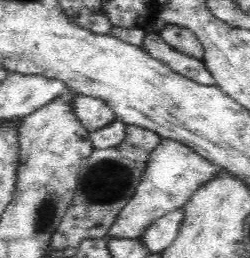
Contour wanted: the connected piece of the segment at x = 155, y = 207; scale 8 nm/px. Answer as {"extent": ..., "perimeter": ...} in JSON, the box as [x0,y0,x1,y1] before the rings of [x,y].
{"extent":[107,139,219,240],"perimeter":[[[163,139],[163,144],[151,154],[145,174],[138,184],[135,194],[129,202],[118,212],[115,222],[107,231],[109,240],[140,239],[150,227],[167,212],[184,207],[195,192],[219,178],[218,169],[209,160],[193,152],[189,147],[183,146],[174,140]]]}

